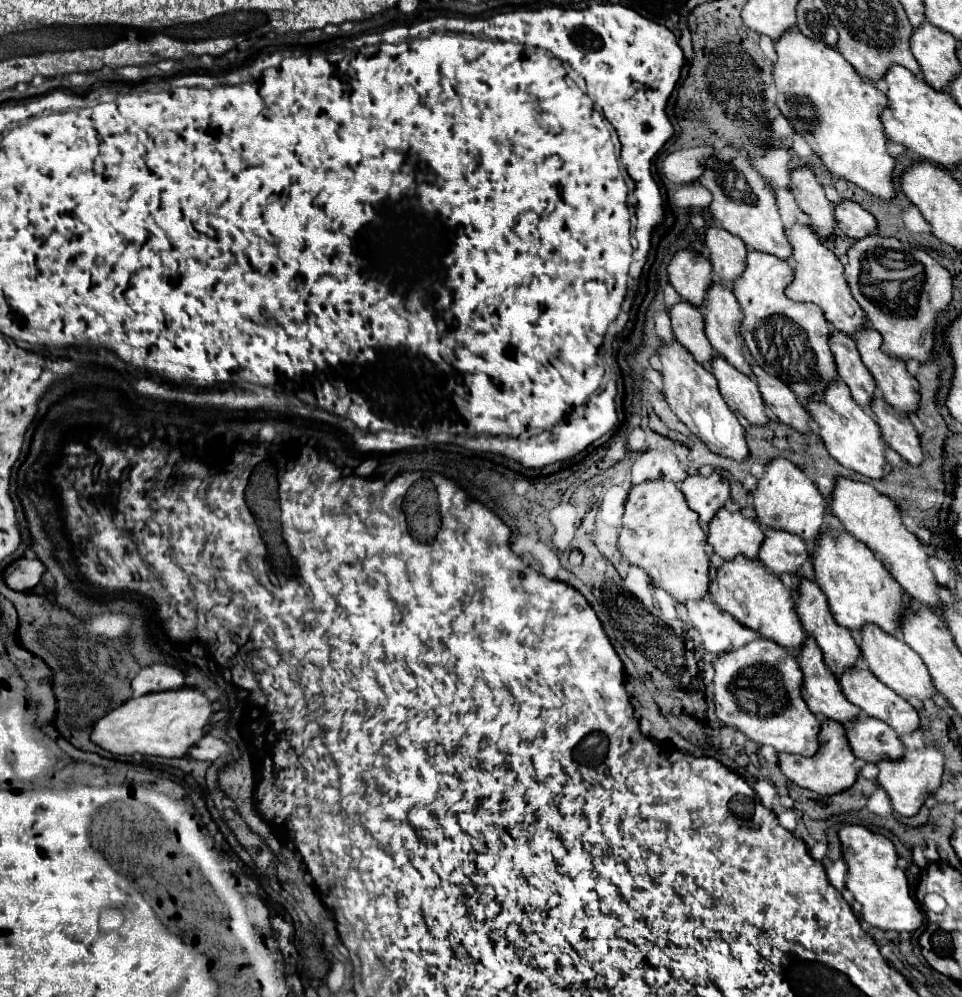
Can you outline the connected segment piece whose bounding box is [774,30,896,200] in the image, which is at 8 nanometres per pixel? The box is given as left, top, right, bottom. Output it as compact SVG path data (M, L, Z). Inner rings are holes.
M798 30L784 34L784 38L776 42L776 54L778 66L774 70L774 82L780 90L780 110L796 130L803 131L806 142L826 164L828 172L880 200L892 200L896 196L892 184L894 158L888 154L888 138L880 122L880 114L886 108L882 92L878 92L872 82L862 80L836 48L804 38ZM796 94L808 94L808 98L816 102L816 110L820 110L820 126L815 127L815 122L802 121L794 115L788 98L794 98Z

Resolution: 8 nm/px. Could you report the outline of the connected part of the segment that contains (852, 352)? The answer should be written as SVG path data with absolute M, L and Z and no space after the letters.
M834 332L830 346L836 354L836 366L840 370L840 378L848 384L852 398L856 400L858 406L868 408L870 402L874 400L876 384L874 384L872 374L866 370L864 362L860 360L856 342L848 338L846 334Z

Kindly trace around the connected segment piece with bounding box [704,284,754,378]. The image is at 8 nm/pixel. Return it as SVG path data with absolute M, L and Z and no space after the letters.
M714 284L710 286L708 290L708 296L706 296L706 304L704 304L704 314L706 314L706 336L710 340L710 344L714 346L714 350L728 362L732 364L736 370L740 370L742 374L748 374L750 378L754 378L752 374L752 356L750 356L750 350L740 334L740 304L736 302L736 296L732 294L732 290L720 286L720 284Z

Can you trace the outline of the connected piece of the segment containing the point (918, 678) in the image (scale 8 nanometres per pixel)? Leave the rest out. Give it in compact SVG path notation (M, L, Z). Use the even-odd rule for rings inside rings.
M864 626L860 650L870 672L876 674L884 684L888 684L898 696L906 700L916 698L920 704L926 704L928 700L934 700L938 696L922 658L912 648L908 648L908 644L904 644L900 638L892 638L890 634L876 630L876 626Z

